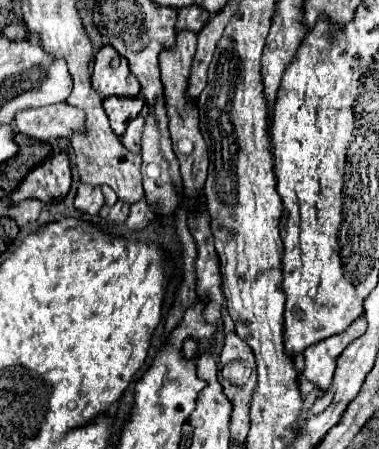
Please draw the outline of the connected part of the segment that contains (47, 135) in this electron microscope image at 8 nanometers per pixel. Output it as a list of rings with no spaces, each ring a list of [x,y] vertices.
[[[52,104],[52,106],[42,106],[42,108],[26,108],[16,112],[16,130],[28,138],[34,138],[38,142],[50,142],[60,140],[60,138],[70,138],[74,132],[84,132],[84,112],[76,106],[70,104]]]

